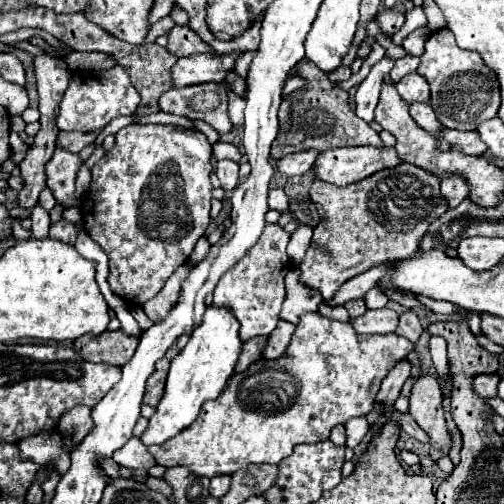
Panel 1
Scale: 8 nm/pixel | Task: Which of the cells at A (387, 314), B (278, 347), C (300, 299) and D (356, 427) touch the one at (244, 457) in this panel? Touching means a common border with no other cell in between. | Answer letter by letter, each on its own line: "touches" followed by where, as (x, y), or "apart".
A: touches (369, 333)
B: touches (286, 348)
C: touches (305, 313)
D: touches (354, 417)

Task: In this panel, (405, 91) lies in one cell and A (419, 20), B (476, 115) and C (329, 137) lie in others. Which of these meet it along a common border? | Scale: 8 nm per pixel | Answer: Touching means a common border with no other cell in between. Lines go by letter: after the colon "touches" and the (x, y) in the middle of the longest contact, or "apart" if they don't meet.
A: apart
B: touches (427, 82)
C: apart

